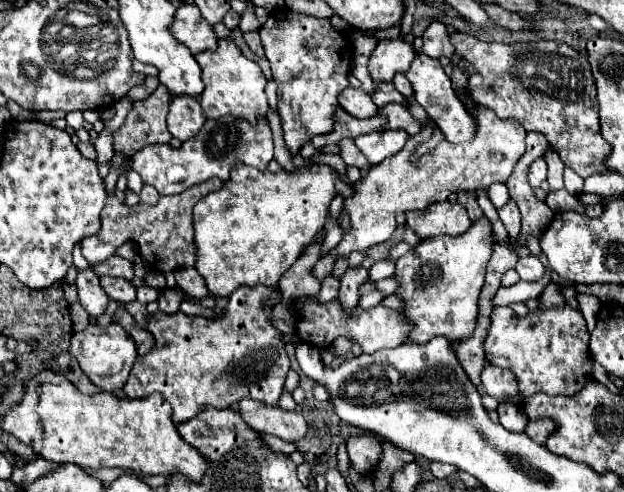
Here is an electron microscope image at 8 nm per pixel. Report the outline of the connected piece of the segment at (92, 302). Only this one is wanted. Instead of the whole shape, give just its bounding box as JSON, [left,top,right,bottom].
[75,267,109,317]

